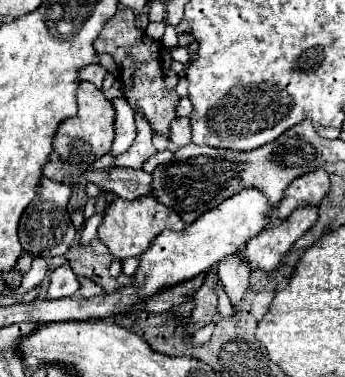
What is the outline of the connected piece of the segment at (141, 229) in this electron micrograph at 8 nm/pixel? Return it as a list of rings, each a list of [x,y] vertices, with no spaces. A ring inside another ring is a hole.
[[[144,196],[138,200],[124,200],[124,198],[114,198],[106,210],[106,216],[102,224],[98,226],[98,238],[102,240],[104,246],[108,246],[110,254],[118,260],[134,258],[146,252],[150,242],[164,230],[184,230],[182,218],[172,210],[166,208],[158,202],[154,202],[152,196]]]

